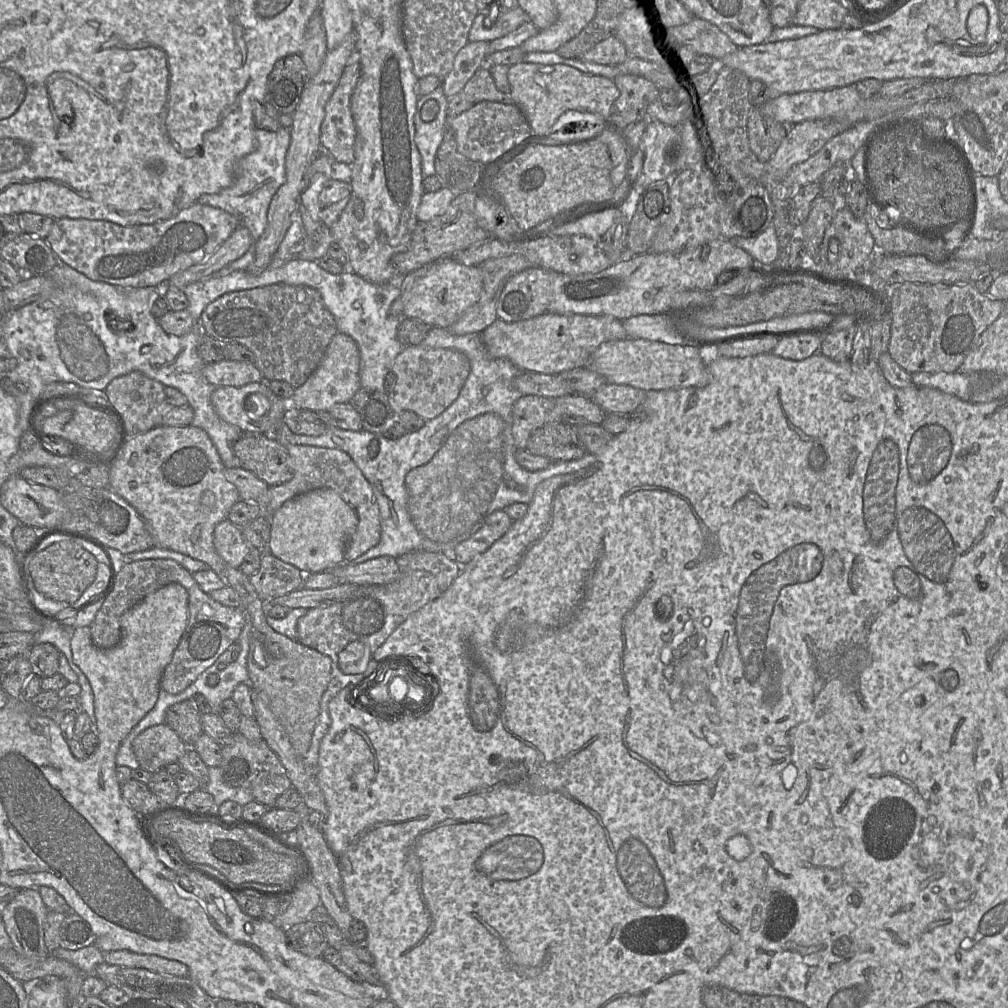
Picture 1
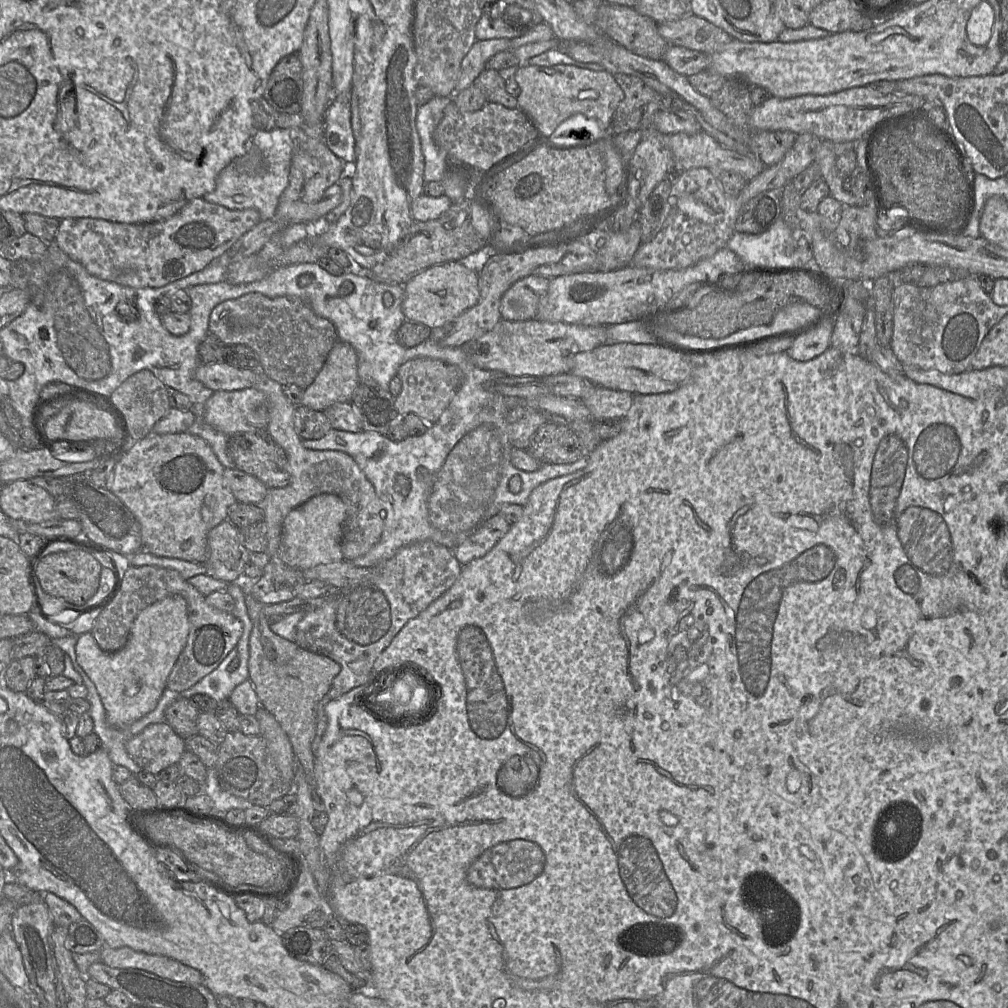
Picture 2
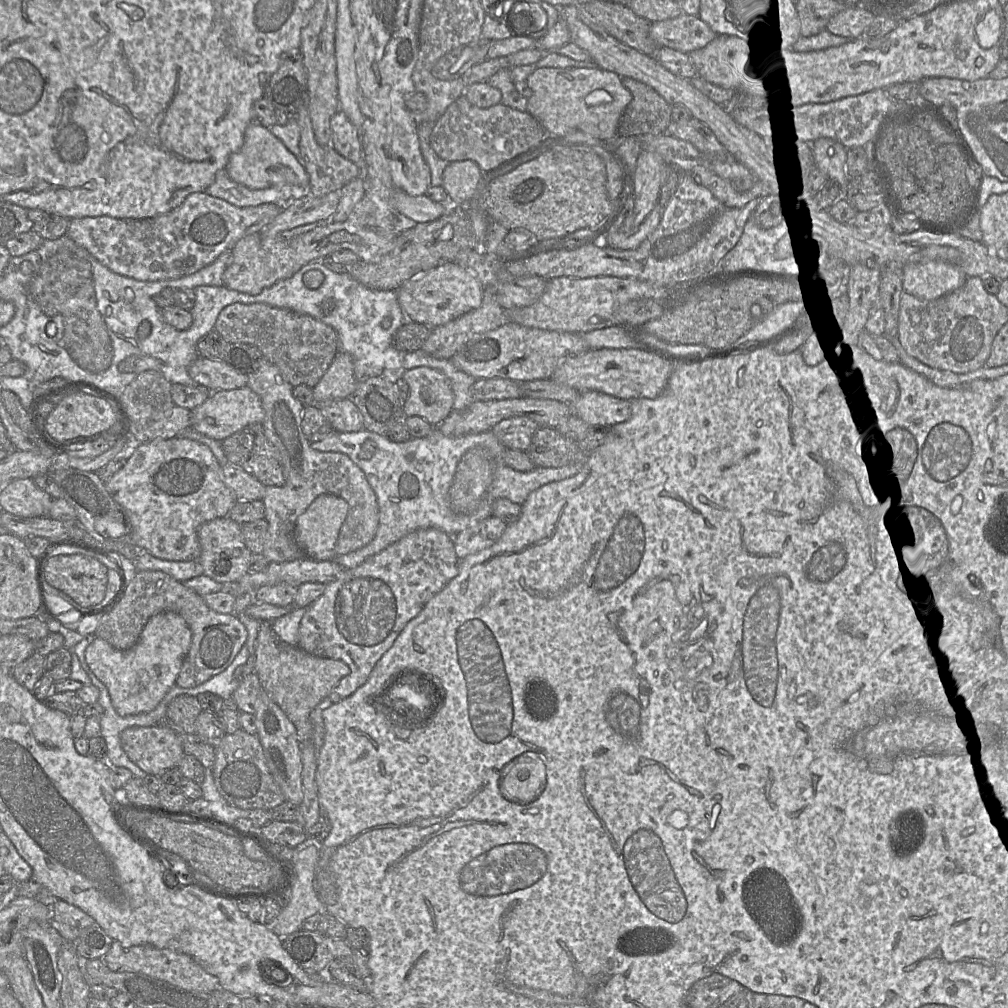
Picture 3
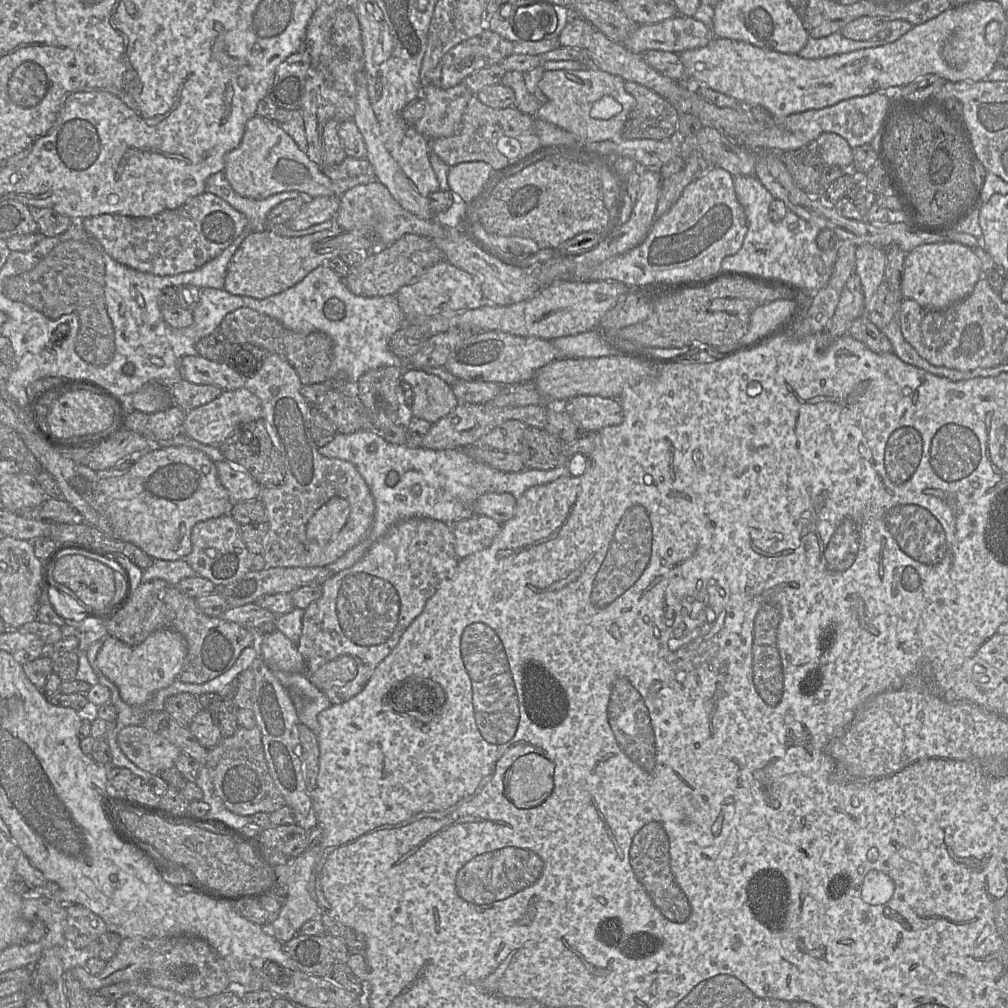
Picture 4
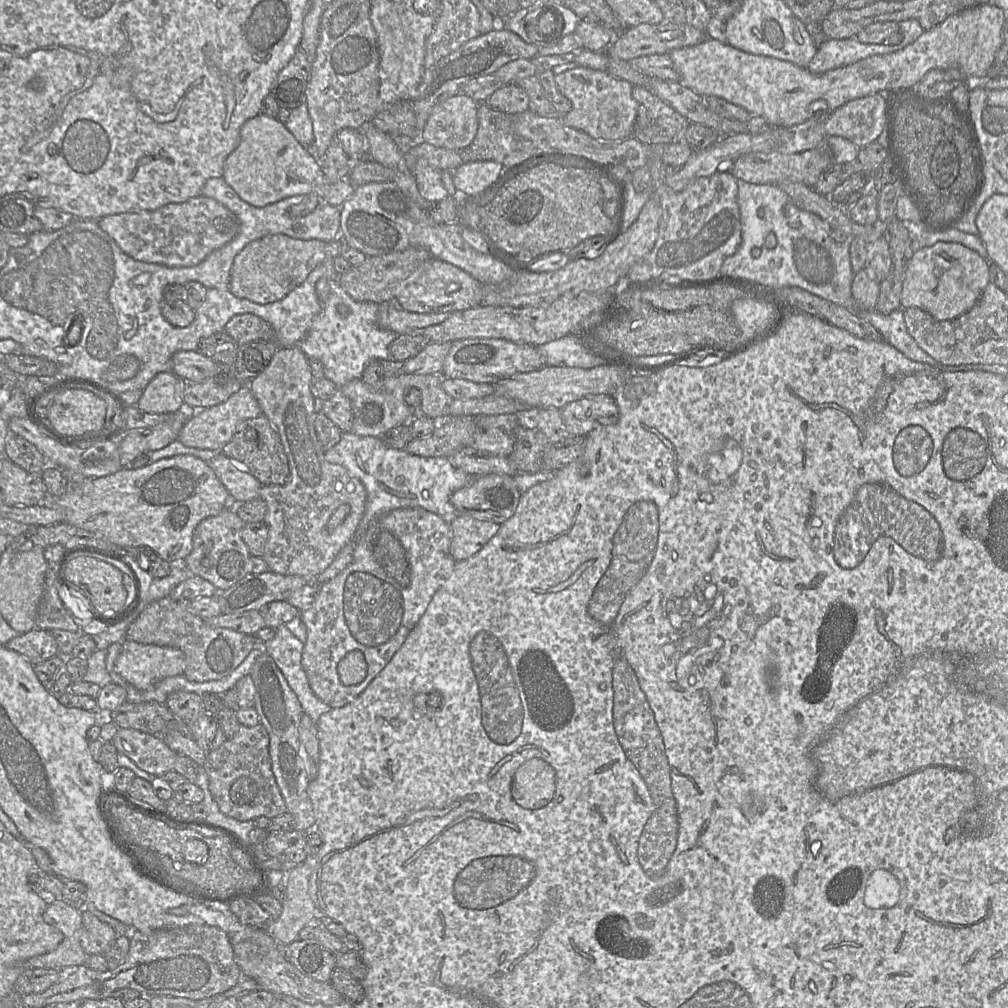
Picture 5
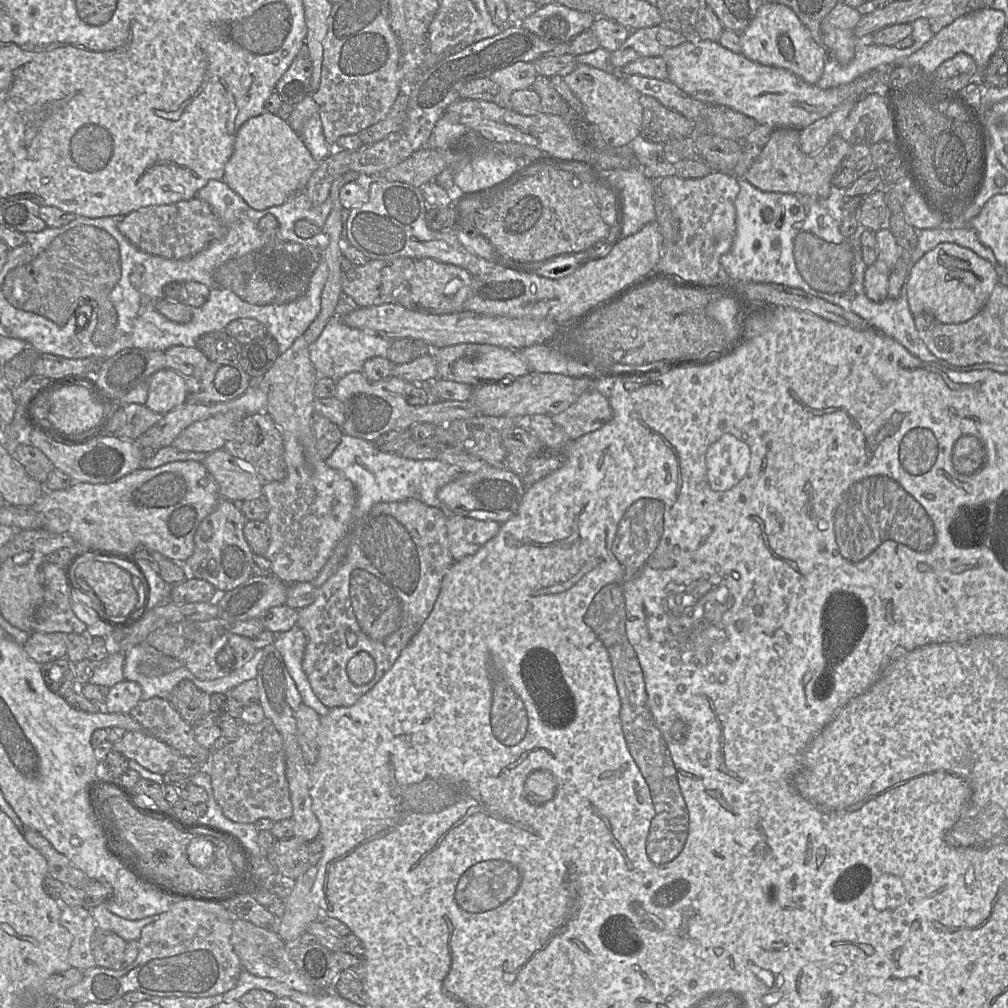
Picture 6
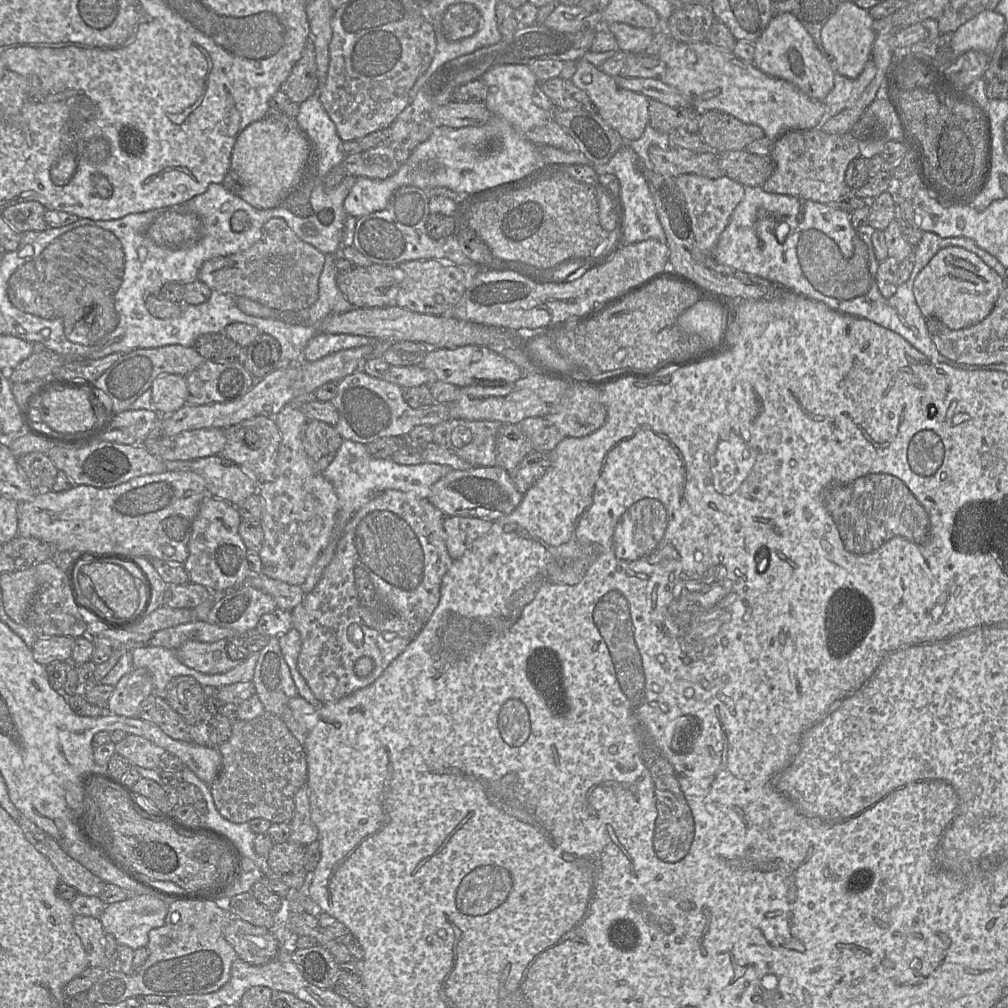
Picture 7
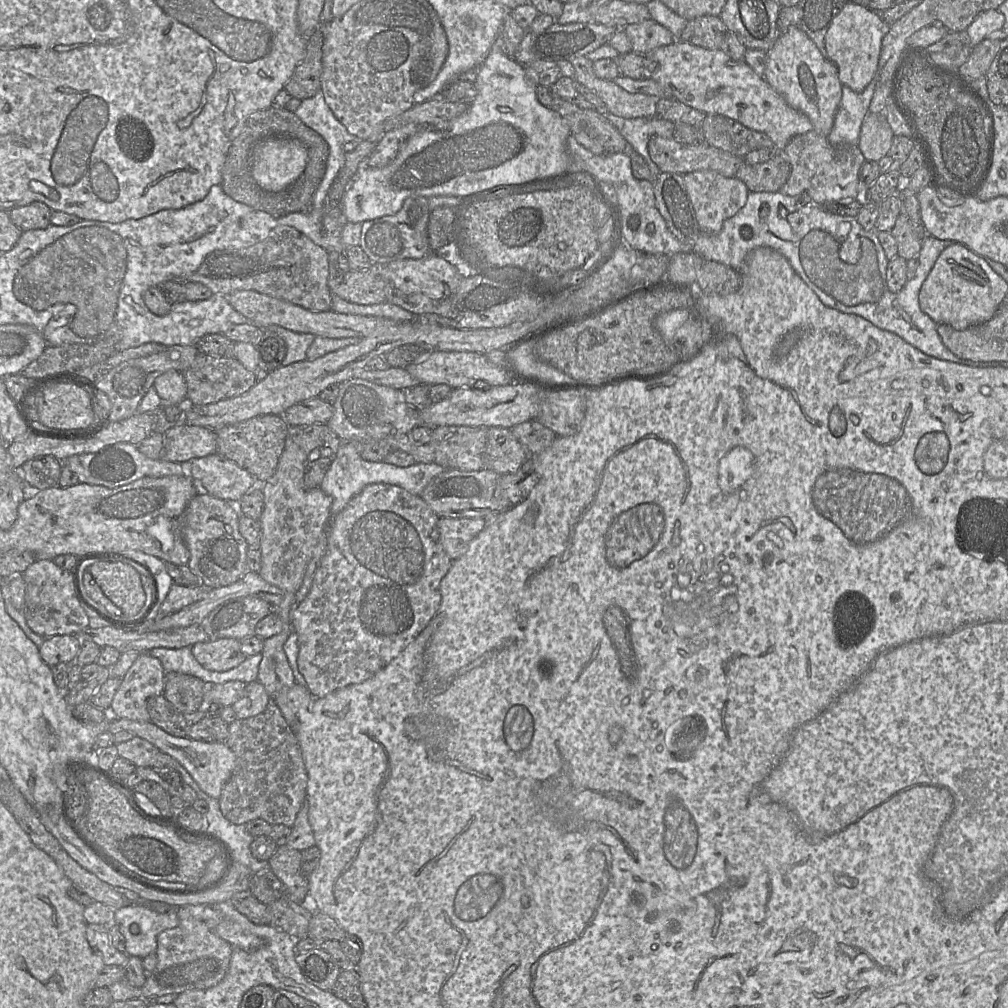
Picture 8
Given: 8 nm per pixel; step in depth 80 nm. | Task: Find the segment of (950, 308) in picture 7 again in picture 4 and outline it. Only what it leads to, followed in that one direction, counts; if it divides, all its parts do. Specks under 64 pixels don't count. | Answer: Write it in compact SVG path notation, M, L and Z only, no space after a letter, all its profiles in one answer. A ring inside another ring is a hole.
M955 242L923 244L914 248L906 256L901 283L901 296L903 299L916 301L925 309L942 310L969 296L982 277L981 261L970 247Z

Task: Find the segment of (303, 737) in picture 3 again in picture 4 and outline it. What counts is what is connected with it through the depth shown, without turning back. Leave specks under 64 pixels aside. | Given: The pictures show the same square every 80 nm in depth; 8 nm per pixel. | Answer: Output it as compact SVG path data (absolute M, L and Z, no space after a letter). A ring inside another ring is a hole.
M349 655L329 661L316 672L309 674L309 680L322 693L331 687L341 687L357 675L357 666Z

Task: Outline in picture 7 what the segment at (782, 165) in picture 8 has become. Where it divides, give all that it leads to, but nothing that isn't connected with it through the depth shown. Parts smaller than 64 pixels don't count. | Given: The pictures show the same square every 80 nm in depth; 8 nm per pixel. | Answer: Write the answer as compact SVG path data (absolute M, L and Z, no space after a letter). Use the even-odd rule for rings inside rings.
M745 150L717 152L723 176L743 186L761 187L774 173L776 165L770 156Z

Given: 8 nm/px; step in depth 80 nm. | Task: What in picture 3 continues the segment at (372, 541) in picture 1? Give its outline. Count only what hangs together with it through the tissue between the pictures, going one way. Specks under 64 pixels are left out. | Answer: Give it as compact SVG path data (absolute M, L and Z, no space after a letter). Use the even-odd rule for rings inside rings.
M262 359L257 371L248 375L247 386L261 399L265 412L262 422L264 432L280 453L286 481L280 487L265 487L262 502L268 530L263 556L270 563L282 563L306 557L295 541L295 524L297 518L310 504L323 494L338 496L348 504L348 513L335 544L336 556L357 551L369 544L379 526L379 507L376 495L362 470L345 454L319 452L311 448L301 427L304 406L294 398L293 386L283 379L278 367L270 361Z

